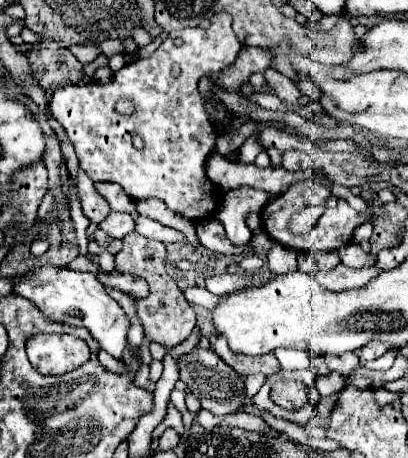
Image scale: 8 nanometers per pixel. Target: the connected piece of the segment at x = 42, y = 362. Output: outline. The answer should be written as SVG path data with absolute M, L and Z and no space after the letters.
M38 333L28 337L26 353L34 369L44 375L64 375L90 359L88 345L74 335Z

